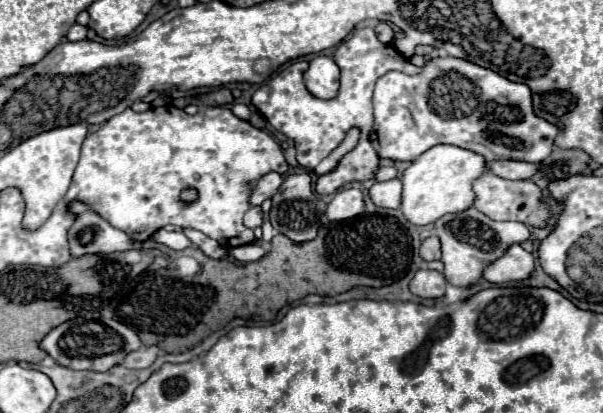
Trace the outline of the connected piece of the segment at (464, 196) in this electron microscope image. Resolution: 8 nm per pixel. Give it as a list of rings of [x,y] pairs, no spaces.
[[[434,145],[414,159],[400,175],[402,213],[414,225],[428,225],[446,213],[460,213],[474,203],[472,181],[484,173],[484,157],[456,145]]]

